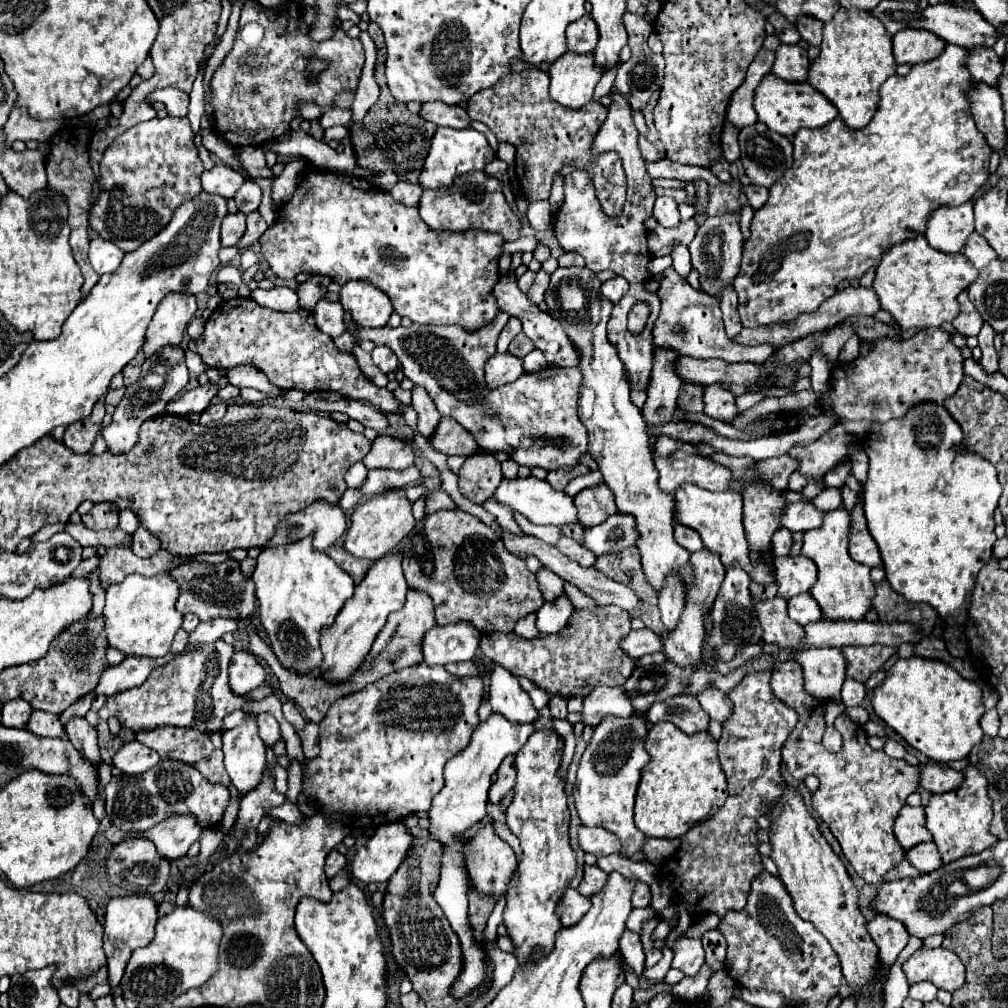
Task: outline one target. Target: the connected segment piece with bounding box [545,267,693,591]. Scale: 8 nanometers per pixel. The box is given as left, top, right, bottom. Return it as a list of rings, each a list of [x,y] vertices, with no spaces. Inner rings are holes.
[[[559,267],[553,275],[551,275],[551,285],[549,285],[549,295],[545,297],[547,305],[549,305],[549,313],[553,317],[559,317],[559,321],[563,321],[563,329],[565,333],[571,337],[571,341],[575,343],[575,347],[581,353],[581,373],[583,373],[583,389],[579,391],[579,417],[583,421],[583,425],[587,427],[589,433],[589,455],[595,459],[595,463],[599,465],[599,471],[603,473],[603,481],[607,483],[607,487],[613,491],[615,495],[615,505],[619,513],[625,515],[633,515],[635,517],[635,531],[637,531],[637,549],[641,555],[641,565],[643,565],[643,573],[649,581],[649,585],[659,591],[665,585],[667,575],[679,575],[683,579],[685,589],[691,587],[693,583],[693,567],[689,563],[691,553],[687,549],[683,549],[675,539],[673,539],[673,495],[665,493],[663,489],[659,489],[659,473],[655,469],[653,463],[653,453],[651,453],[651,437],[647,435],[647,425],[643,421],[641,411],[631,403],[629,399],[629,383],[623,377],[623,363],[619,361],[619,355],[615,353],[615,347],[607,341],[607,321],[613,309],[613,303],[607,301],[603,295],[599,295],[601,289],[601,281],[597,281],[595,273],[591,273],[587,267]]]

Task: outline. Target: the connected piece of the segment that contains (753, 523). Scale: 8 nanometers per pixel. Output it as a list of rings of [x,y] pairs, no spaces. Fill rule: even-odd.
[[[703,443],[695,445],[695,449],[697,449],[697,455],[711,457],[715,463],[721,463],[727,469],[731,469],[733,477],[743,483],[743,491],[741,491],[741,495],[743,495],[743,523],[745,523],[747,543],[751,547],[751,563],[767,557],[771,553],[771,537],[773,537],[775,531],[781,529],[781,515],[785,513],[785,509],[789,505],[787,499],[785,499],[787,491],[775,489],[767,479],[763,479],[757,473],[757,469],[755,469],[755,465],[757,465],[755,459],[749,459],[749,457],[731,457],[731,455],[719,451],[719,449],[711,447],[711,445],[703,445]]]

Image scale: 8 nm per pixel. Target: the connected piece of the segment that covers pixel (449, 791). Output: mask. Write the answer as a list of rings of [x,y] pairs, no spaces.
[[[493,713],[485,723],[481,723],[471,743],[459,757],[453,757],[447,763],[445,769],[445,787],[439,791],[439,795],[433,797],[431,809],[429,809],[429,833],[433,839],[437,839],[443,845],[443,861],[441,861],[441,877],[439,885],[435,889],[435,901],[443,909],[447,921],[451,923],[453,931],[457,933],[461,941],[461,953],[463,953],[463,969],[455,983],[449,989],[449,995],[453,999],[465,999],[473,991],[485,987],[487,983],[487,965],[485,965],[485,951],[479,947],[479,941],[475,939],[473,927],[469,923],[469,871],[467,871],[467,855],[465,845],[467,837],[465,831],[471,829],[475,823],[479,823],[485,817],[485,805],[487,805],[487,791],[491,787],[491,775],[499,769],[501,761],[507,755],[517,753],[533,733],[533,725],[511,725],[505,717],[499,717]]]

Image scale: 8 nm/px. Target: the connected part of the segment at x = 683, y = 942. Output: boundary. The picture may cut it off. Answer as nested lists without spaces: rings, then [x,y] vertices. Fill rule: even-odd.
[[[679,937],[675,939],[675,969],[683,971],[685,975],[697,975],[705,963],[705,951],[699,939]]]

